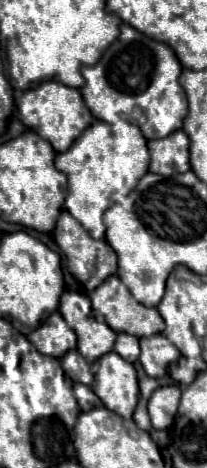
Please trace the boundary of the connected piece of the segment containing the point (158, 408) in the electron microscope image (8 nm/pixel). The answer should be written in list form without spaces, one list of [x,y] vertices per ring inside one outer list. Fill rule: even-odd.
[[[162,386],[154,390],[154,394],[148,400],[148,412],[152,426],[158,430],[168,428],[174,422],[176,410],[180,400],[180,388],[178,386]]]

